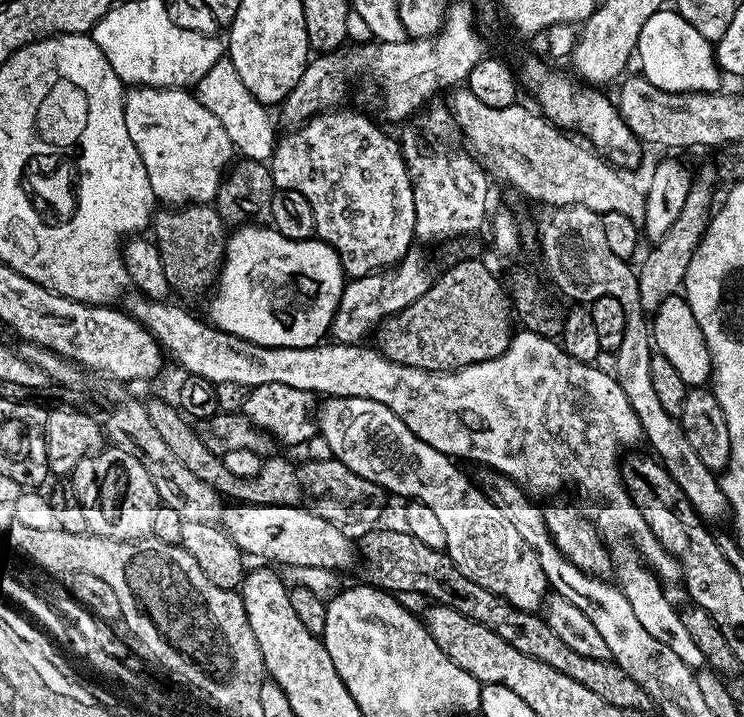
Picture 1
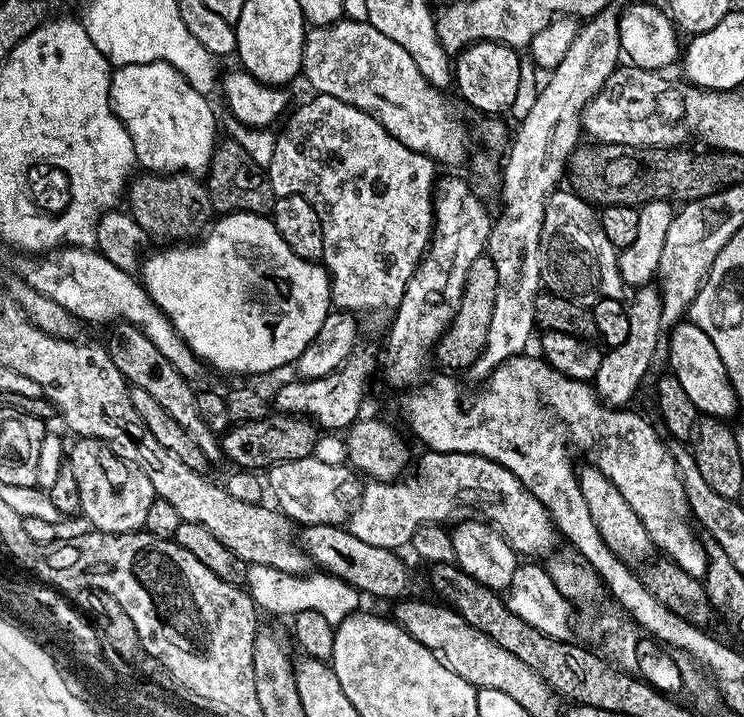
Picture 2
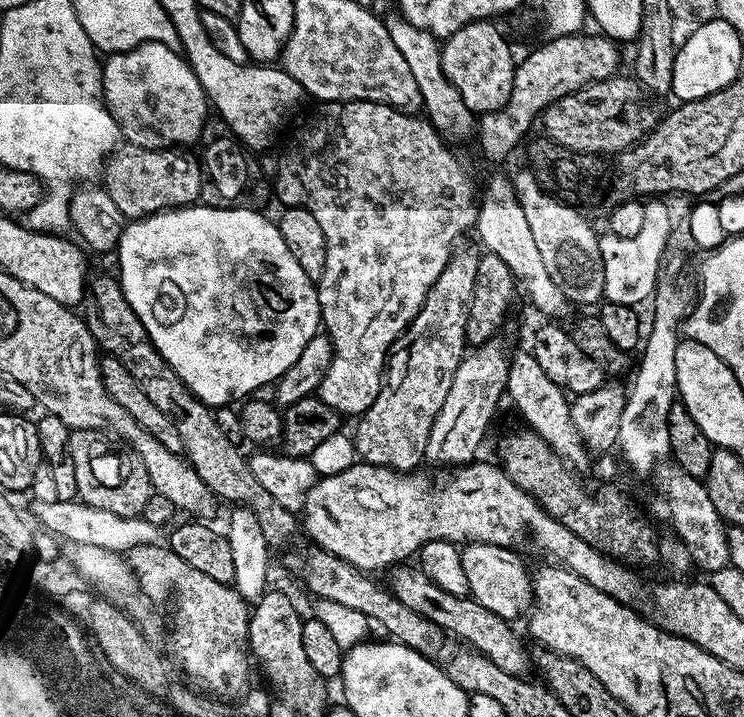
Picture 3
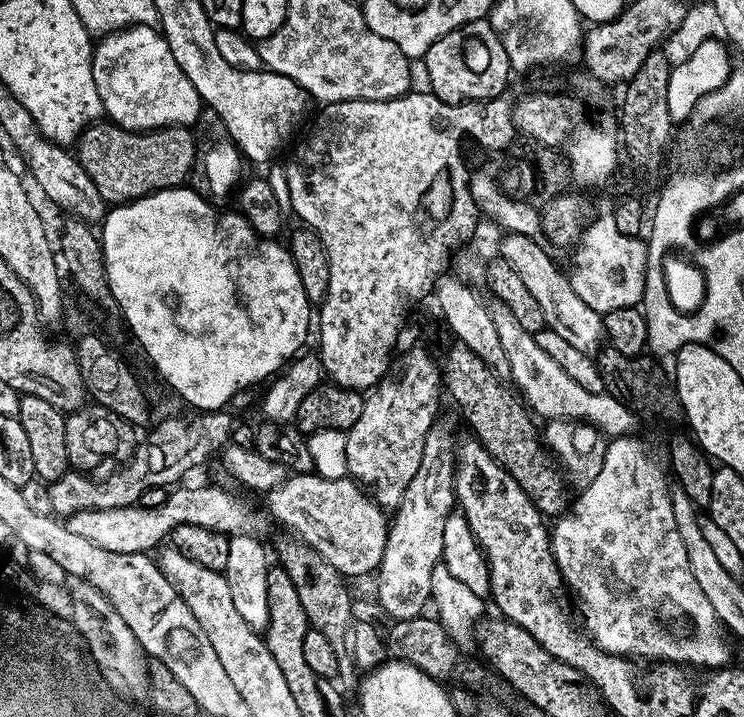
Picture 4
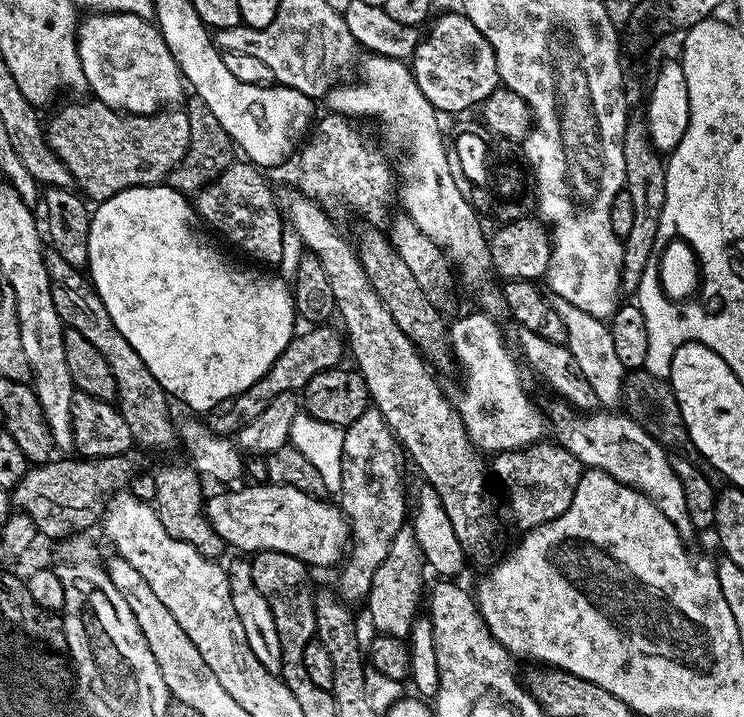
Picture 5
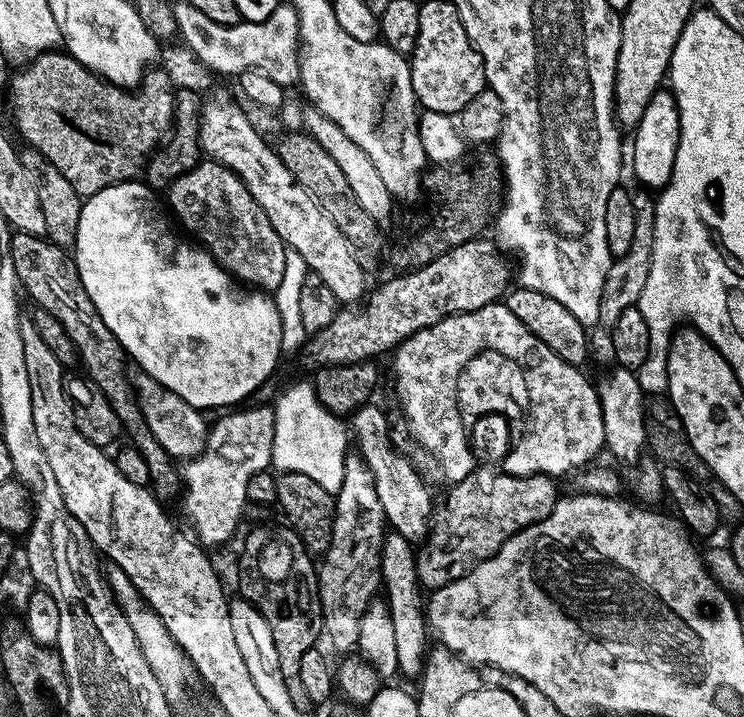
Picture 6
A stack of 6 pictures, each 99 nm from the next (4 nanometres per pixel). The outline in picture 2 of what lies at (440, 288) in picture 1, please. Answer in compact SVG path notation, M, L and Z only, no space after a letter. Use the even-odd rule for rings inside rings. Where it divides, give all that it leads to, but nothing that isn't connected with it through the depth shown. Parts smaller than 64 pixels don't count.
M485 254L474 258L474 266L470 266L470 274L466 274L466 286L462 294L462 302L458 306L458 314L453 318L451 326L445 330L442 338L436 344L434 360L437 365L440 363L444 367L441 369L464 368L464 370L468 370L480 357L486 346L486 336L490 330L490 320L494 314L494 294L498 294L498 270L494 270L494 262L491 256Z

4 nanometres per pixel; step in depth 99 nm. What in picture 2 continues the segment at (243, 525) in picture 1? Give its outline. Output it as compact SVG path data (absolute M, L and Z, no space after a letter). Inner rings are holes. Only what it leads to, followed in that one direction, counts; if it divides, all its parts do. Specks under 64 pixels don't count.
M309 524L303 532L304 550L312 559L313 565L325 573L345 580L365 597L377 596L380 600L396 602L411 593L408 591L412 588L412 572L404 565L399 551L382 546L370 546L370 542L354 538L354 534L349 532L347 527L338 524Z

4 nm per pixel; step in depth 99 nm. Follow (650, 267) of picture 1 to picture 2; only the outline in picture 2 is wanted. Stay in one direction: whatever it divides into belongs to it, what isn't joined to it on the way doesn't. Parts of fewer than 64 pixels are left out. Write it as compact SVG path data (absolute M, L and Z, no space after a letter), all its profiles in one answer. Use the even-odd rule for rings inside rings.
M640 286L635 289L636 297L628 304L630 314L630 335L626 342L617 348L608 348L601 358L601 366L594 379L597 396L612 406L628 406L632 395L640 388L644 375L652 368L652 359L656 356L656 347L661 347L662 332L665 327L662 318L662 298L659 291L652 286Z

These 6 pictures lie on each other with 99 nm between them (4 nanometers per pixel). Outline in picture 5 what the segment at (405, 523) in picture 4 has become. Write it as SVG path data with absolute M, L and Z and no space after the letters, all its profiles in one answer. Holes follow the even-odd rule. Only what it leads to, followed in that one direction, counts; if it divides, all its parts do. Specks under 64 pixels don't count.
M405 526L394 538L390 554L386 554L382 566L378 566L366 597L368 616L372 619L377 633L401 638L409 635L409 628L418 612L416 602L420 598L420 566L422 568L420 543L417 542L416 533L411 527Z

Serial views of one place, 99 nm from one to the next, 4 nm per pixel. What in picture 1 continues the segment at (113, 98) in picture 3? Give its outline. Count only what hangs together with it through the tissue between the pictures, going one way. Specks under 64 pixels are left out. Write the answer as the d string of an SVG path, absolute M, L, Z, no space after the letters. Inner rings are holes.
M136 86L124 97L126 130L130 130L130 142L146 166L146 178L150 178L152 193L164 206L183 206L186 204L212 204L216 199L220 182L226 169L233 163L234 149L230 134L222 130L222 122L198 102L191 91L183 88L146 88Z

